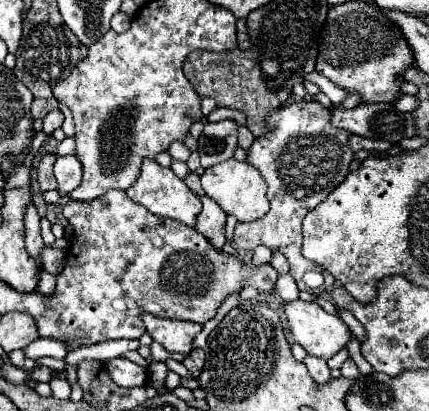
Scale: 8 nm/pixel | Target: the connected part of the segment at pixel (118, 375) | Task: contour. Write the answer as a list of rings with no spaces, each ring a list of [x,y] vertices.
[[[113,358],[111,362],[107,362],[107,370],[111,380],[117,386],[141,386],[147,382],[147,370],[127,358]]]

